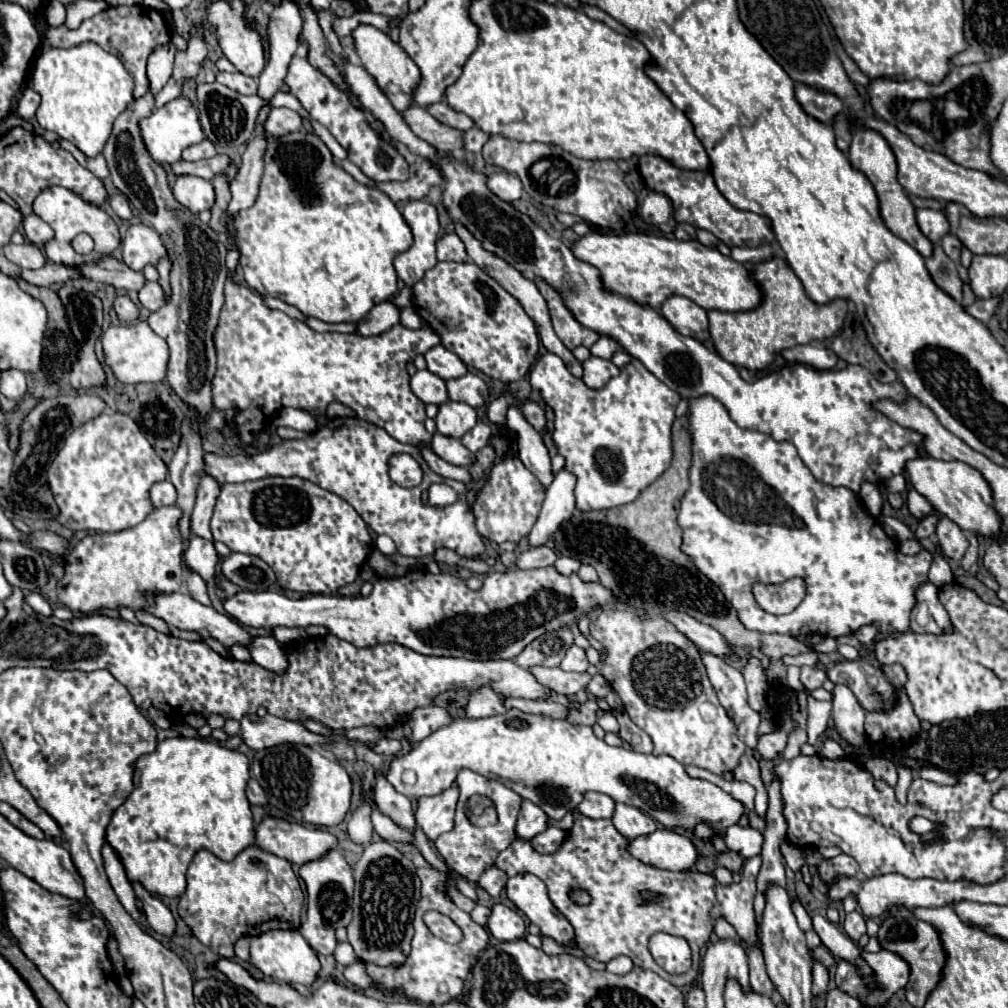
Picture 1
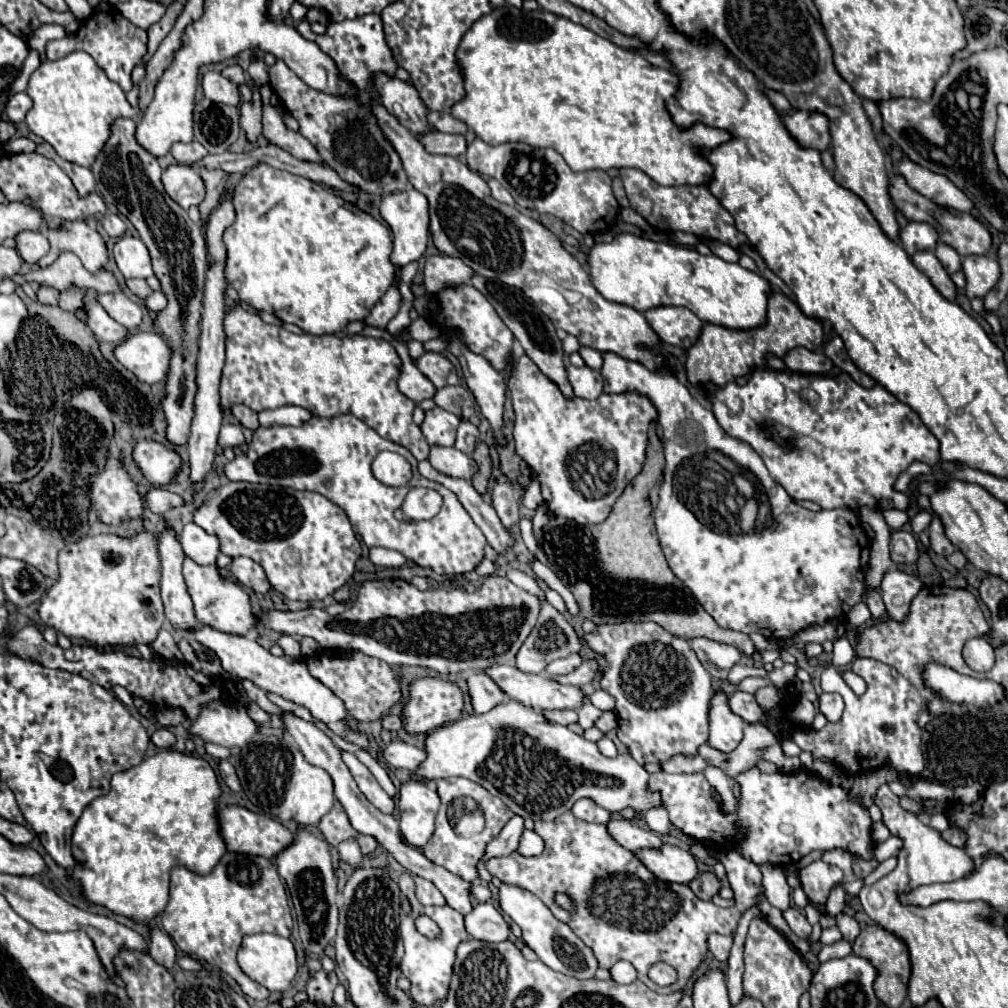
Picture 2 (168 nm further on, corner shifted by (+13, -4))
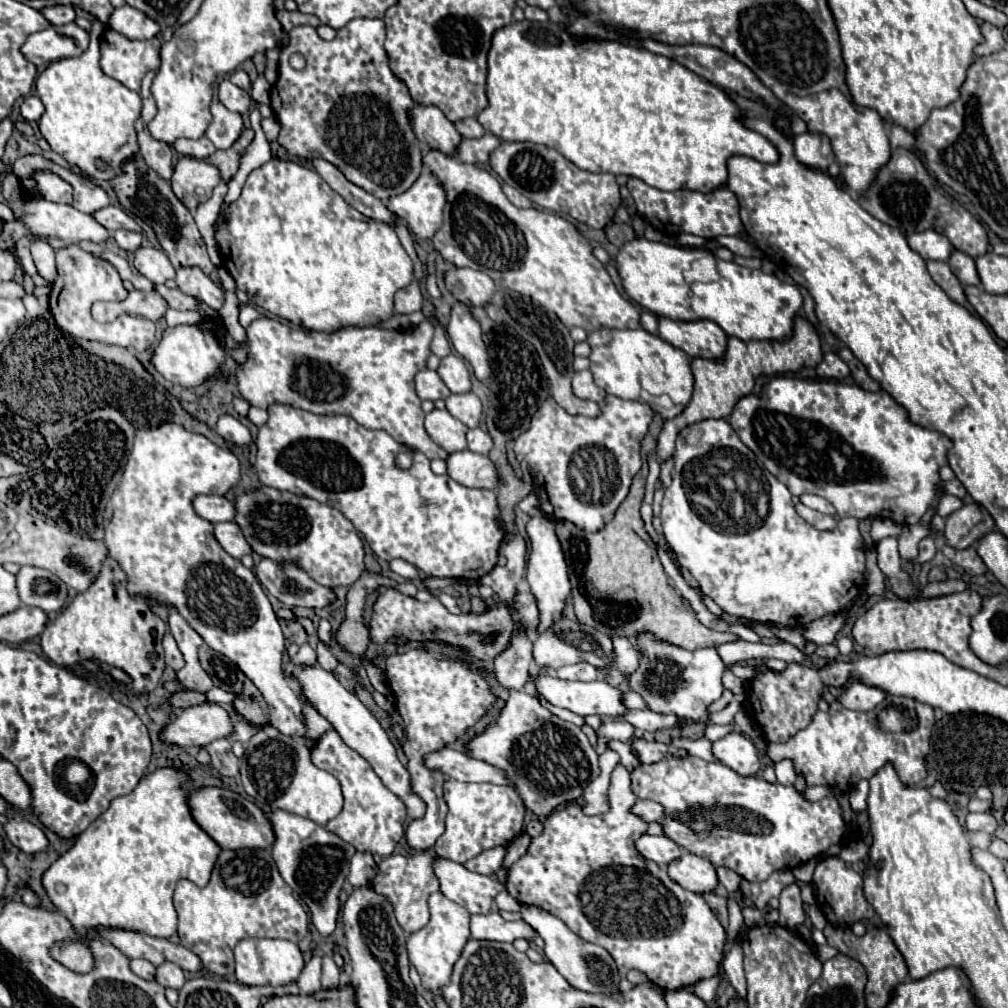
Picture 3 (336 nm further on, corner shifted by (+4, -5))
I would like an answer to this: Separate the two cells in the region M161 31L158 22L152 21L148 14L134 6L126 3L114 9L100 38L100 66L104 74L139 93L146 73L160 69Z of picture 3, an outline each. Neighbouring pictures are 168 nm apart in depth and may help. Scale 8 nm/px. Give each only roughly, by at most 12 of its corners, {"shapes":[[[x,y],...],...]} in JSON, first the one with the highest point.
{"shapes":[[[127,3],[106,26],[130,40],[160,36],[160,24]],[[107,26],[101,69],[139,93],[160,69],[161,37],[130,40]]]}

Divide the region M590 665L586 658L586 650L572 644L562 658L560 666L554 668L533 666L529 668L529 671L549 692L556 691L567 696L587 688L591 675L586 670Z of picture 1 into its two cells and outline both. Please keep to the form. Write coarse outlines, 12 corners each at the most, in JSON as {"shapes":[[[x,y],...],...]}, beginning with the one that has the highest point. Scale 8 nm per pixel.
{"shapes":[[[572,644],[560,669],[585,673],[590,665],[586,650]],[[533,666],[529,671],[549,692],[565,696],[582,691],[587,672]]]}

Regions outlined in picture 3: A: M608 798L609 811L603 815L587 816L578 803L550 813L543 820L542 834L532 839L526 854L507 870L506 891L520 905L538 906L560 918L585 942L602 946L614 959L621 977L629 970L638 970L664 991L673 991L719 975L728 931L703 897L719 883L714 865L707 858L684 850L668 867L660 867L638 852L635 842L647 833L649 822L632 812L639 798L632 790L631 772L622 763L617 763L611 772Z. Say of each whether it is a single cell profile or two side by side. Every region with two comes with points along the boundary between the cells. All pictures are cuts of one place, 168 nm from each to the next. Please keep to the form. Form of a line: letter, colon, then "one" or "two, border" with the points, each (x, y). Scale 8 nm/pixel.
A: two, border (665, 867), (666, 873), (674, 881), (686, 889), (702, 895)

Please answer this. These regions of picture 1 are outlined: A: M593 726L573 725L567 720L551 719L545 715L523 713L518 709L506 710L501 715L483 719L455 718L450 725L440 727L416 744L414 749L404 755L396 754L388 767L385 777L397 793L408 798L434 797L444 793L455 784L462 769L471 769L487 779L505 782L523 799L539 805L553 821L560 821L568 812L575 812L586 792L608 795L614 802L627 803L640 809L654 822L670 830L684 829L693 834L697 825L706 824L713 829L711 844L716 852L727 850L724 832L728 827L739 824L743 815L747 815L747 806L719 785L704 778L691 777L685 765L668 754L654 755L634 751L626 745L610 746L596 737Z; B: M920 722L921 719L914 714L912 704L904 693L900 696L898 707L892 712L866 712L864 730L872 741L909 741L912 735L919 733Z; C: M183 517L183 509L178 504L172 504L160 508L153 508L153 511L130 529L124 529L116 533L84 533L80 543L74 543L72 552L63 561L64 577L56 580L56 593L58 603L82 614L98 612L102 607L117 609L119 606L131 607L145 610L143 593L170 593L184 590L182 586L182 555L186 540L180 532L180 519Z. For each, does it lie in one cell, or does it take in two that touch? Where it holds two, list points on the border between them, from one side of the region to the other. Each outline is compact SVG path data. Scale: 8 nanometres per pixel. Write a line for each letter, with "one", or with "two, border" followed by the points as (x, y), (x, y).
A: one
B: one
C: one

